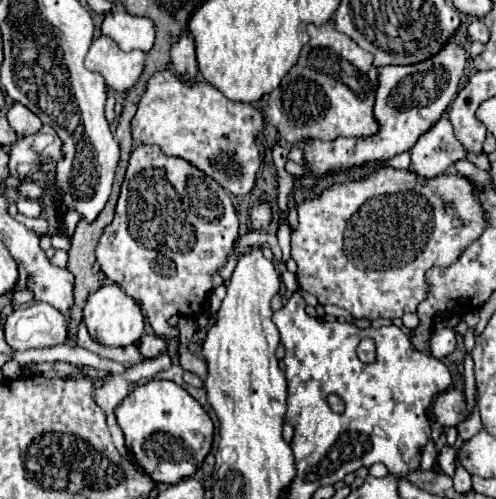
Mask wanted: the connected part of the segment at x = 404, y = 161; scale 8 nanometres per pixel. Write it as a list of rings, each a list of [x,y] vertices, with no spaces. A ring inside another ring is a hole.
[[[400,153],[400,155],[392,157],[390,161],[384,161],[384,165],[390,165],[390,167],[402,169],[402,171],[408,171],[410,169],[410,153]]]

